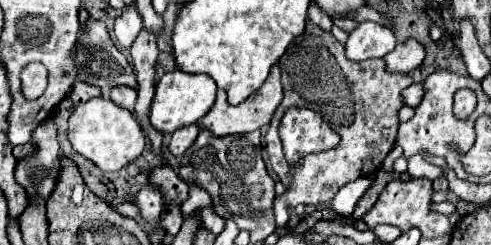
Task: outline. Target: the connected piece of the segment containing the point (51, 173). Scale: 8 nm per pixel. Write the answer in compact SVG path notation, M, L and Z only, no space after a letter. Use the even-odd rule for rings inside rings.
M54 120L40 124L40 128L36 128L36 132L32 134L32 142L38 144L38 154L18 160L16 180L26 188L26 194L30 198L42 196L46 200L58 178L60 146L56 140Z

